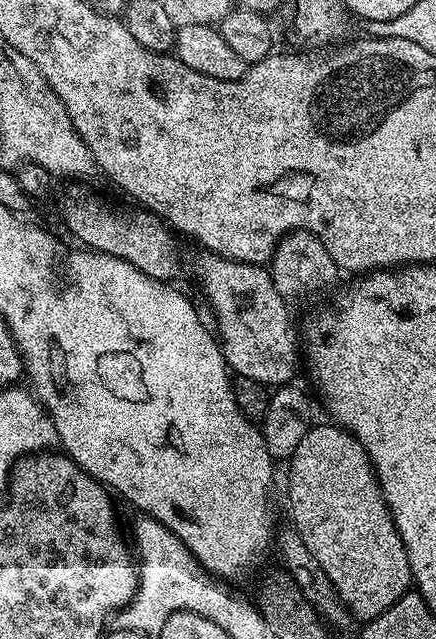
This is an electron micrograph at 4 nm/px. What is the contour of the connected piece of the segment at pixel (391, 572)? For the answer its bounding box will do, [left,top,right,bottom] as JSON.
[288,422,414,621]

